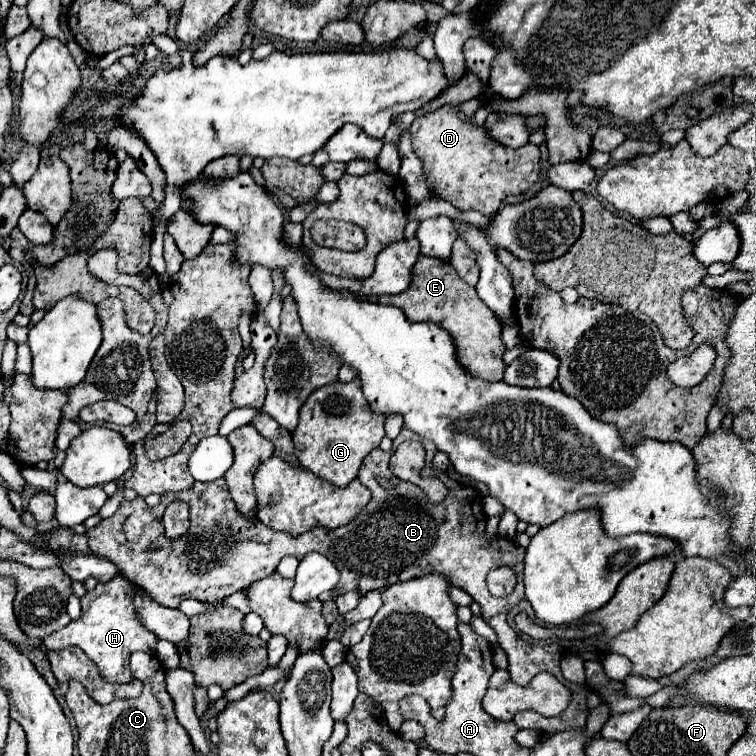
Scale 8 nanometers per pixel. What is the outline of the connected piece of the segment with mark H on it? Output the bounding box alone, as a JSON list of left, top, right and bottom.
[43,576,159,684]

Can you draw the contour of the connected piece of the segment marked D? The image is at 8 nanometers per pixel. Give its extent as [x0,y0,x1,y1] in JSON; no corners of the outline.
[411,106,541,216]

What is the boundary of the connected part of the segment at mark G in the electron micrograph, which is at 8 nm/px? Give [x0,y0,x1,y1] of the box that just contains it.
[293,380,385,486]

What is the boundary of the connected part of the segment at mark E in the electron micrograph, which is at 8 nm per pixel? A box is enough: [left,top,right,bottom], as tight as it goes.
[377,256,505,380]

